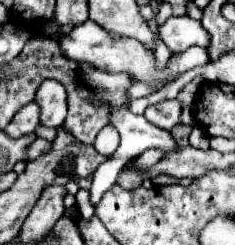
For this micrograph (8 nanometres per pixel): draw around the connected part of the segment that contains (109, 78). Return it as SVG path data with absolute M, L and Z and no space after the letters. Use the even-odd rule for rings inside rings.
M78 63L78 71L84 73L84 83L88 83L88 89L92 91L92 99L90 101L96 103L96 105L108 105L108 123L112 127L116 127L116 131L120 133L120 147L122 147L122 161L124 163L128 163L136 155L142 155L150 147L158 147L158 149L162 149L166 153L172 151L172 147L176 147L176 141L170 135L170 131L164 131L164 129L152 125L150 121L146 121L144 115L134 115L128 109L128 103L130 103L128 89L134 83L130 73L126 73L126 71L108 73L106 69L98 69L98 67L90 65L90 63Z

